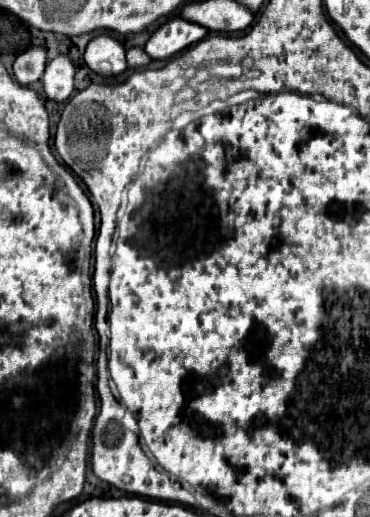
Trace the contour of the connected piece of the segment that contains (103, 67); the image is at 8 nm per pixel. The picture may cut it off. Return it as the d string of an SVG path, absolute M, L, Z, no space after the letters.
M97 36L87 44L83 56L87 68L103 78L115 78L125 72L125 50L123 46L111 36Z

